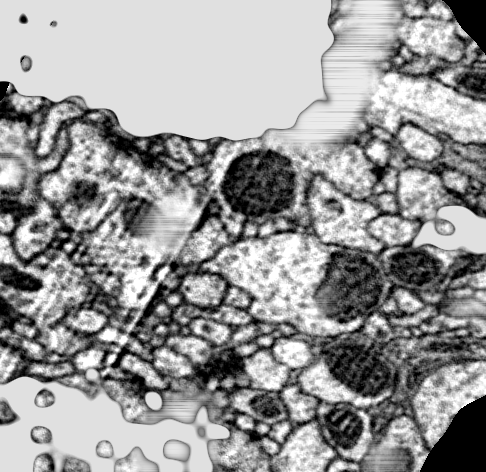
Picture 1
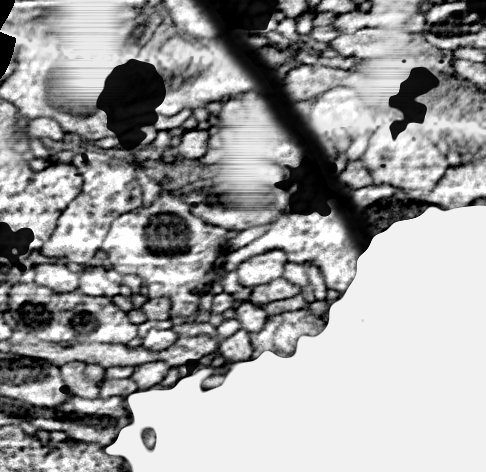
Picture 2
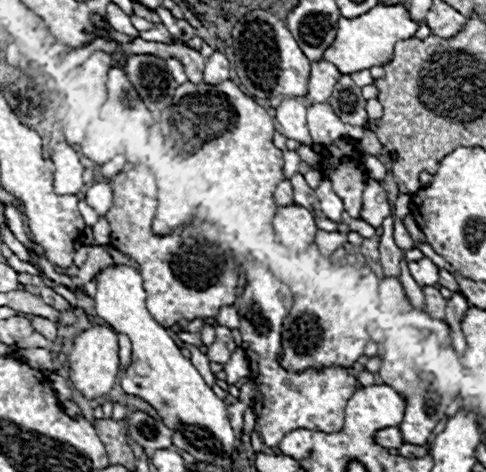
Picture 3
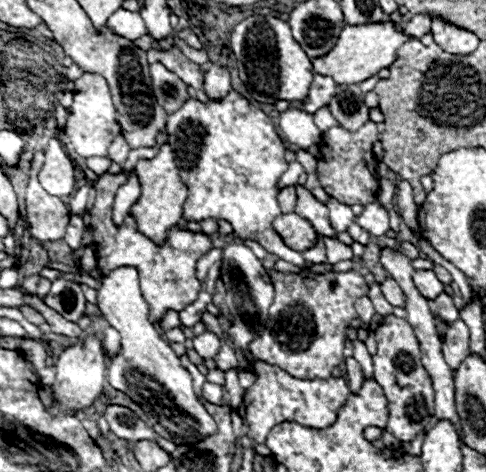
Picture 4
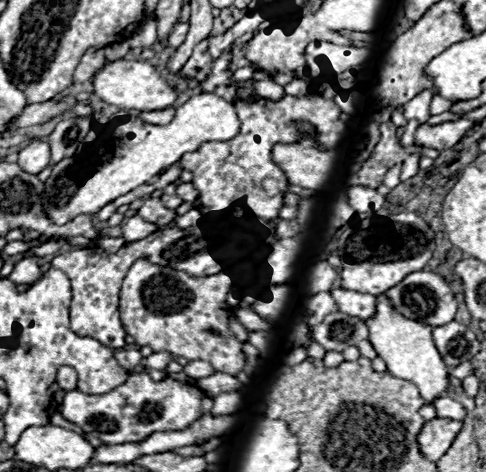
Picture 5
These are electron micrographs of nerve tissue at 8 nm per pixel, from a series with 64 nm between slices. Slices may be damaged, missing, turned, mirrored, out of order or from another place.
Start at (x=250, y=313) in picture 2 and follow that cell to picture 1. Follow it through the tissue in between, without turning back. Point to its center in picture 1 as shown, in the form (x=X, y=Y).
(x=215, y=334)

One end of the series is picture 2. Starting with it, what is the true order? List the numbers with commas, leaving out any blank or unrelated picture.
2, 4, 5, 3, 1

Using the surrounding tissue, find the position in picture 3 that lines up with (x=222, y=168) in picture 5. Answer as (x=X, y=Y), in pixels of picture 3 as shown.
(x=173, y=291)

